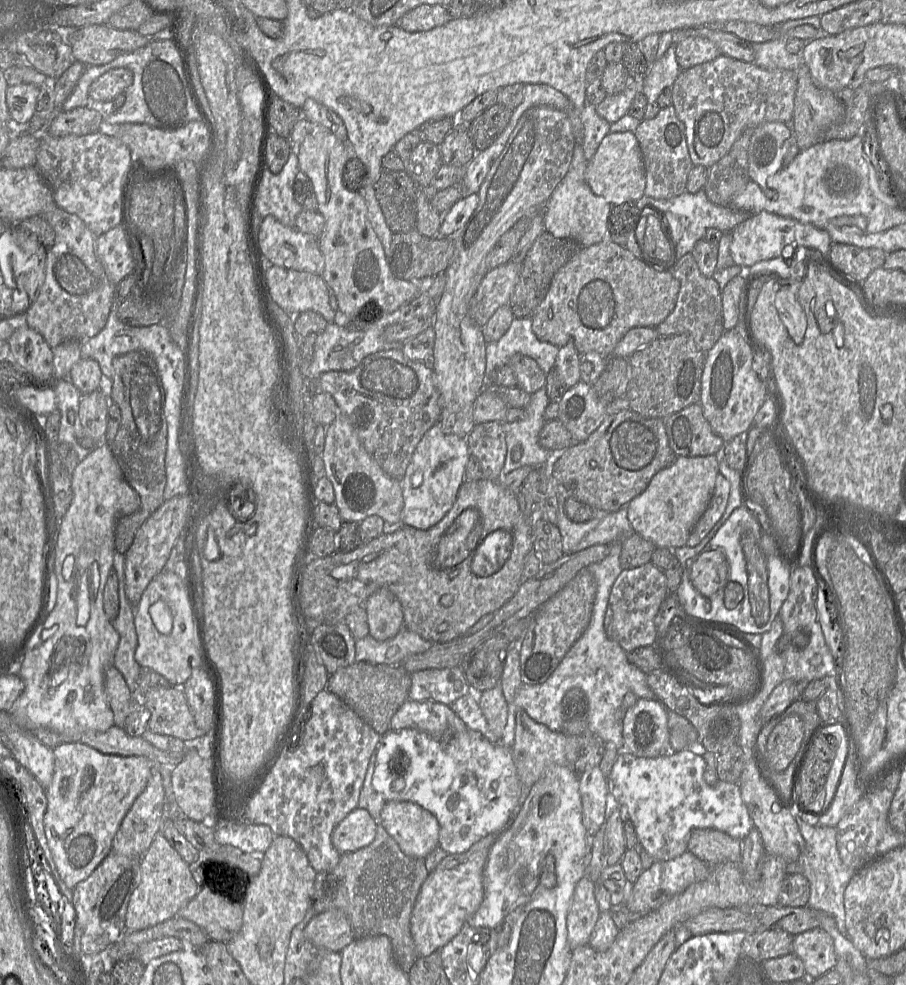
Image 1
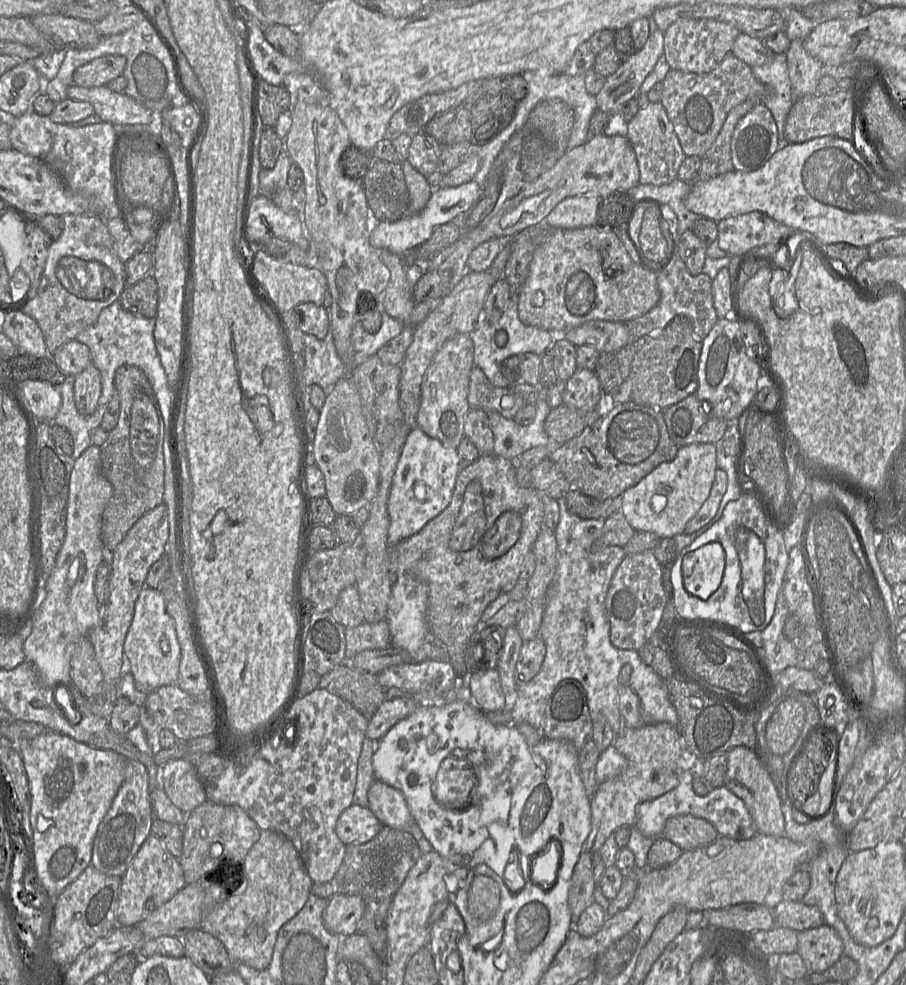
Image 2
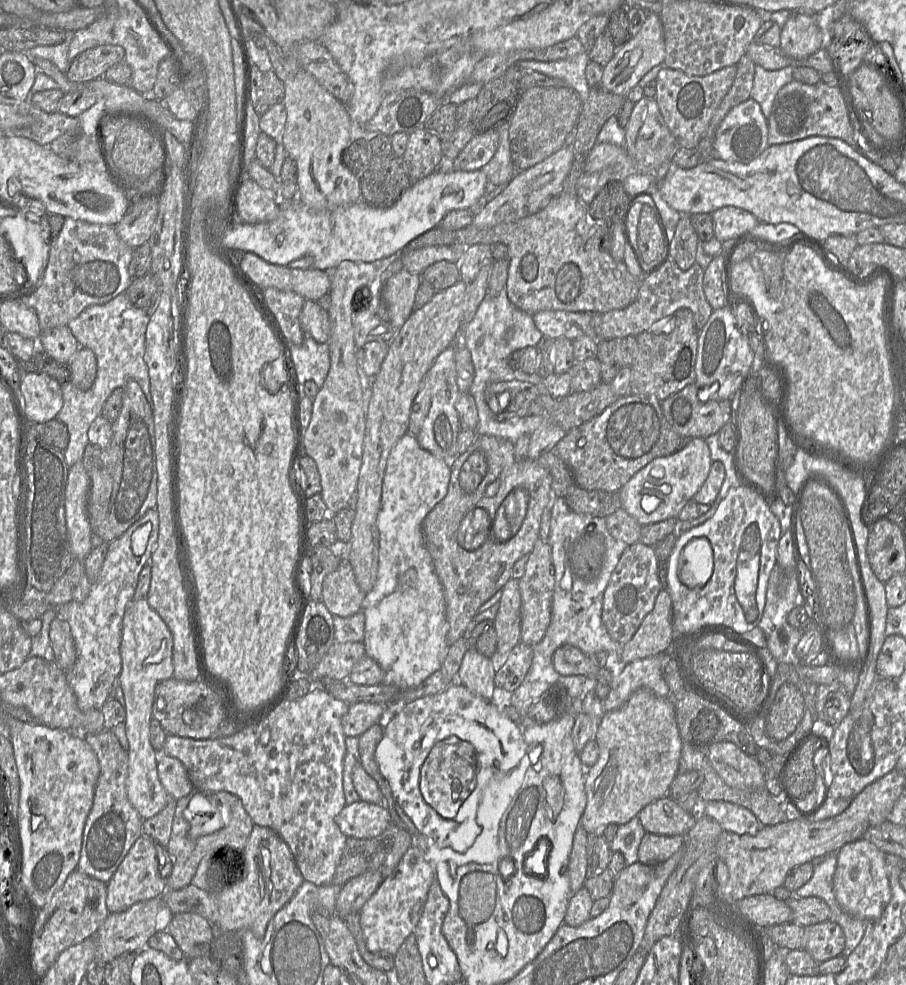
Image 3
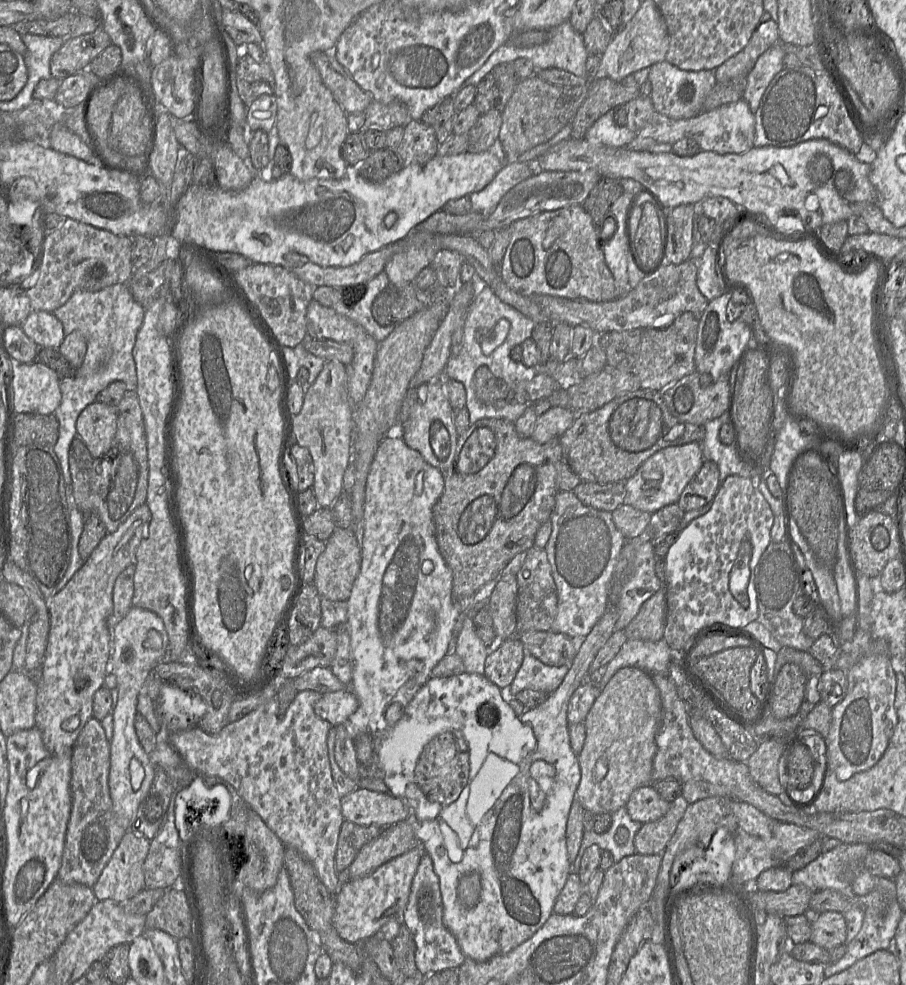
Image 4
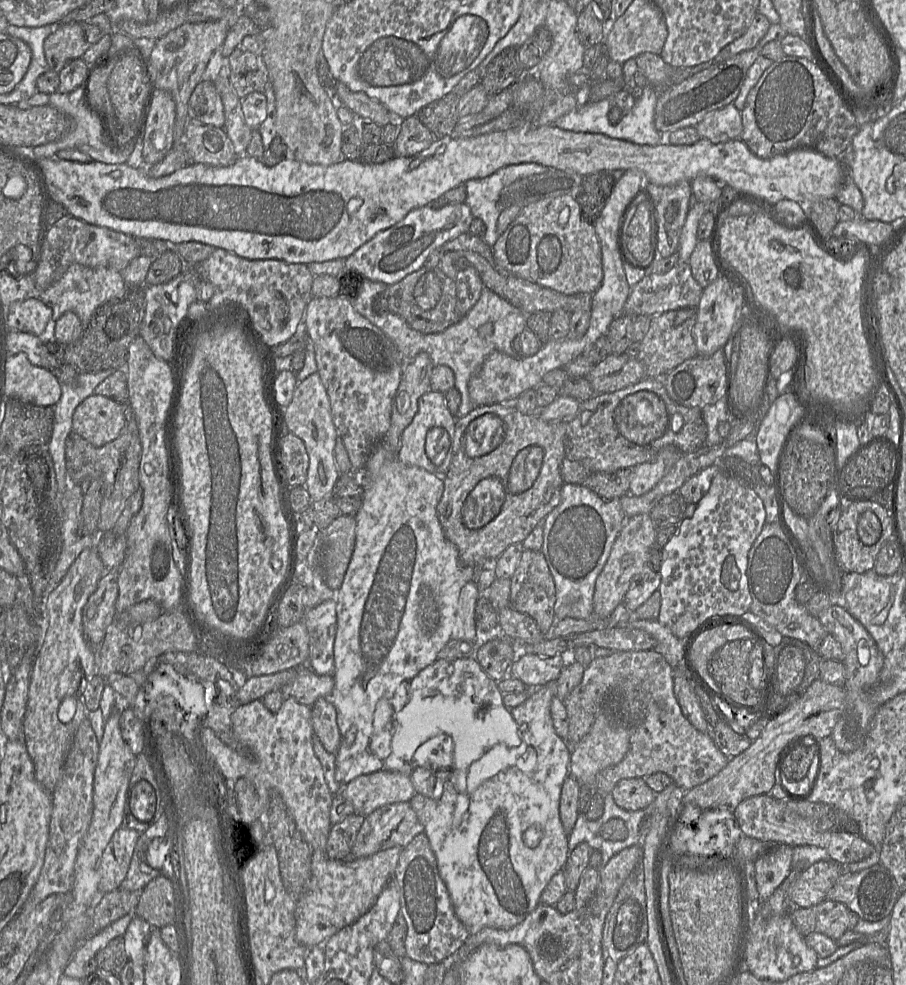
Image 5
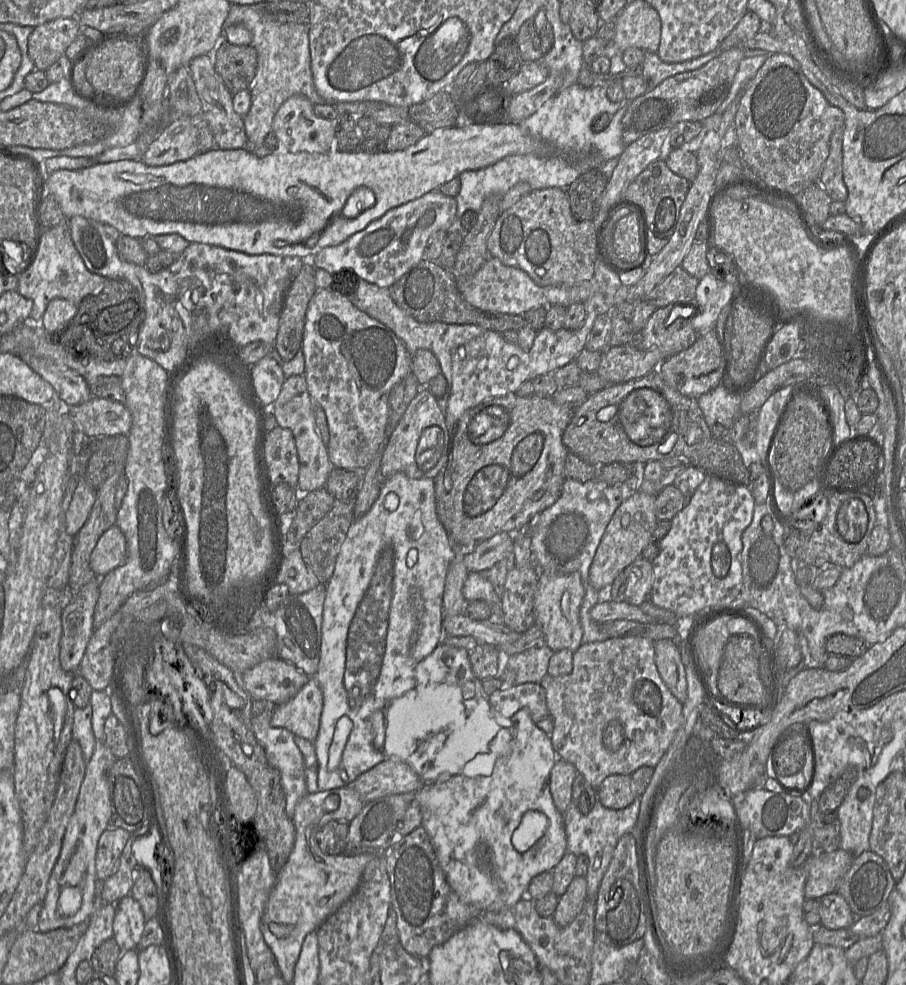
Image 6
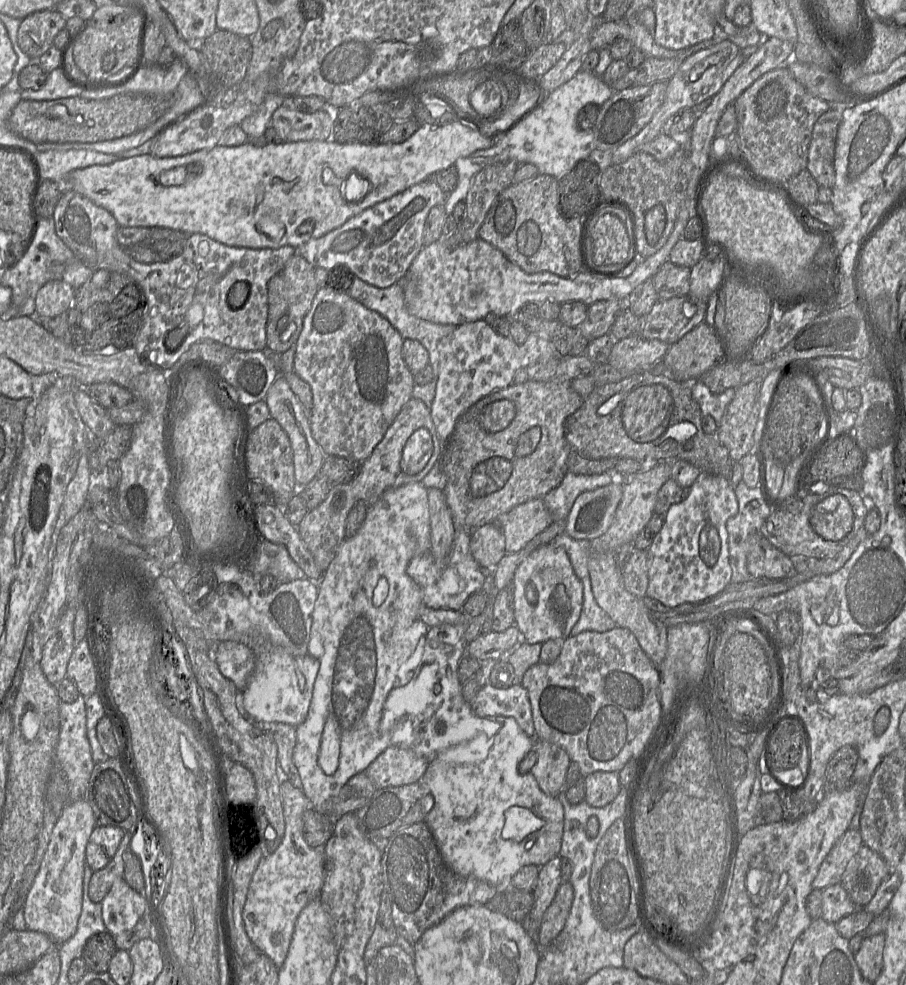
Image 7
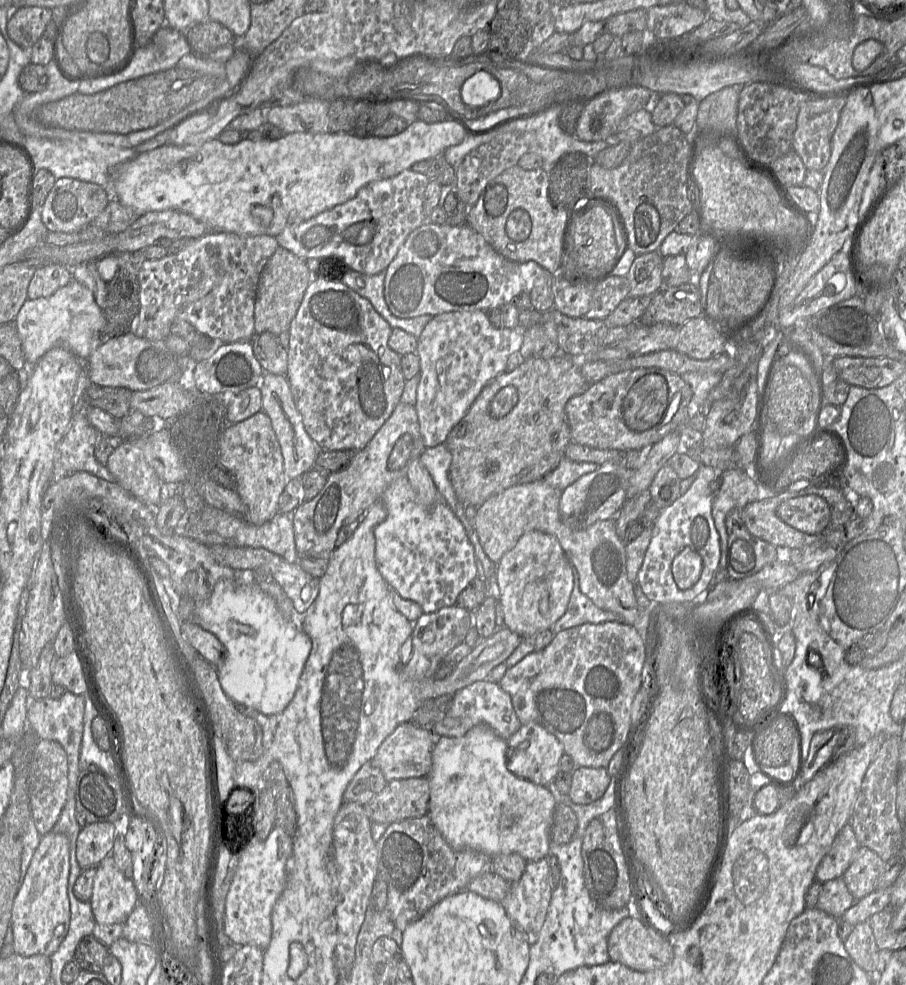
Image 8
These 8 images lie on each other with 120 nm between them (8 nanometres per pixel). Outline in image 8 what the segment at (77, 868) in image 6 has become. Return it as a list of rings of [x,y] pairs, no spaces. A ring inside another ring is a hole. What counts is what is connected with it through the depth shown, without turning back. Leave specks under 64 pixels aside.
[[[53,831],[43,835],[12,906],[10,926],[16,954],[43,954],[50,957],[67,935],[70,923],[69,872],[69,838]]]

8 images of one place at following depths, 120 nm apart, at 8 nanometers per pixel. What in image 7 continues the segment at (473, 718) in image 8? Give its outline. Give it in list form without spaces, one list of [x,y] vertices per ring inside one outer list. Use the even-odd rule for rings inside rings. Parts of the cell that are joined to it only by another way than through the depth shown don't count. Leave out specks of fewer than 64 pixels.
[[[485,683],[470,705],[473,712],[482,718],[512,717],[528,736],[535,737],[528,692],[521,684],[514,684],[508,688],[497,688]]]

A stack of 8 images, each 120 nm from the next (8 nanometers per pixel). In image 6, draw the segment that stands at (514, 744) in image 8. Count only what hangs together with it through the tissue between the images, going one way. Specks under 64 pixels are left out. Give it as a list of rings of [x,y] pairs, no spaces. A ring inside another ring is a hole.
[[[557,759],[550,773],[549,787],[557,810],[564,814],[572,801],[572,785],[576,768],[563,759]]]

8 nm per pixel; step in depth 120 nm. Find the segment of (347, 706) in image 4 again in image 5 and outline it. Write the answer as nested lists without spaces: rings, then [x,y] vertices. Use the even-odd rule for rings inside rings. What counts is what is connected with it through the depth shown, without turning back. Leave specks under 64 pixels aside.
[[[304,665],[297,669],[294,680],[280,691],[285,696],[294,697],[297,702],[311,707],[319,698],[328,698],[333,688],[332,676],[319,675]]]

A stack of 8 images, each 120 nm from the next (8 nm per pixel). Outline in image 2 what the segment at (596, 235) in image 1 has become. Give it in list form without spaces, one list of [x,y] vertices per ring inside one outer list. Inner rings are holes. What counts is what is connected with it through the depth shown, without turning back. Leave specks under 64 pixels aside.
[[[578,195],[564,199],[546,217],[546,223],[555,228],[575,229],[597,225],[598,195]]]

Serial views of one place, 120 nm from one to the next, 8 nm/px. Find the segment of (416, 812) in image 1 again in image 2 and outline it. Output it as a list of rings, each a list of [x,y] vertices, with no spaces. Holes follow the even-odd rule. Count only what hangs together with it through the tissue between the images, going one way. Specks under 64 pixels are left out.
[[[379,779],[369,788],[368,802],[368,808],[383,826],[408,831],[408,826],[414,822],[403,794]]]

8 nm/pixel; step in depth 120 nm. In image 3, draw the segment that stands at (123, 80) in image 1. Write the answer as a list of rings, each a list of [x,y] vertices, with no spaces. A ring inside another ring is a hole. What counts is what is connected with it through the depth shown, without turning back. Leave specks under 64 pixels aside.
[[[101,45],[79,54],[69,63],[65,75],[75,83],[86,83],[104,76],[107,69],[125,60],[125,51],[116,45]]]

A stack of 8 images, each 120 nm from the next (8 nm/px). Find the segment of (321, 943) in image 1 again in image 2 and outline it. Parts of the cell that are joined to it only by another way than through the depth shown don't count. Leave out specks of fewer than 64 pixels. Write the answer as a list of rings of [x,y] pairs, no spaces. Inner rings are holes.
[[[350,894],[334,895],[328,900],[323,912],[325,927],[341,938],[358,932],[359,923],[365,909],[361,896]]]

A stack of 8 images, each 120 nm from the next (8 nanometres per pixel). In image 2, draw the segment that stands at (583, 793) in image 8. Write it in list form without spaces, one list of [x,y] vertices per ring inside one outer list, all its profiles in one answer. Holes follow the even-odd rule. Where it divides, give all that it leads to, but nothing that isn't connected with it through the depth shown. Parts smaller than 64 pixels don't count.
[[[679,815],[667,820],[661,837],[687,851],[706,846],[719,836],[715,827],[707,820]]]

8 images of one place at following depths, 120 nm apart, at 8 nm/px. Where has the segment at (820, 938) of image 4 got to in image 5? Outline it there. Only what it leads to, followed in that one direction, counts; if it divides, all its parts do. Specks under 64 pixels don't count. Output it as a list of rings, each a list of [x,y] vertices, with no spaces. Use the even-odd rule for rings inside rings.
[[[828,899],[816,905],[814,909],[815,931],[836,941],[859,920],[858,915],[853,914],[846,905]]]

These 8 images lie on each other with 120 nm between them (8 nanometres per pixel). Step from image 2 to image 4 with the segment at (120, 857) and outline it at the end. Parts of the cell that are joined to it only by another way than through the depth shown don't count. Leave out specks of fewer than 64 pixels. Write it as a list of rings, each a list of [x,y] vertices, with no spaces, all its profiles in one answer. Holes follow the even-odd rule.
[[[92,717],[80,732],[71,752],[72,806],[61,865],[56,876],[62,882],[92,888],[126,832],[116,824],[108,784],[109,771],[110,740],[101,721]]]

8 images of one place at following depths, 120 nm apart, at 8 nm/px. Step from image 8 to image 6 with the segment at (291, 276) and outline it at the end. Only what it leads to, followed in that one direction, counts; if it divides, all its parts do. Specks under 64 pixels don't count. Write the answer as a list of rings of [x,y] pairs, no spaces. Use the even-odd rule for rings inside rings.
[[[305,261],[286,293],[274,342],[274,349],[284,362],[292,360],[302,349],[307,308],[317,290],[315,270],[311,261]]]

